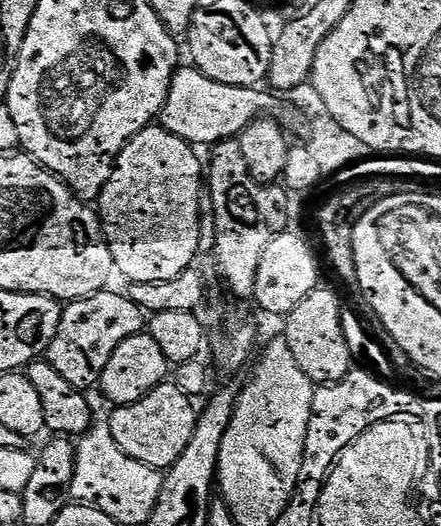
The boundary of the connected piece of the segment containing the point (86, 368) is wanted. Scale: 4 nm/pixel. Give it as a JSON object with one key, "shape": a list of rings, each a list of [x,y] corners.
{"shape":[[[106,290],[86,300],[72,301],[64,309],[61,328],[48,350],[47,360],[55,371],[71,382],[71,386],[82,390],[89,390],[92,384],[94,387],[117,347],[127,338],[140,336],[146,331],[147,316],[141,305],[136,299],[129,297],[128,300],[113,291]]]}

